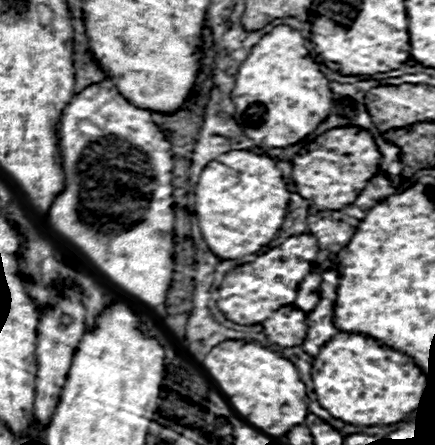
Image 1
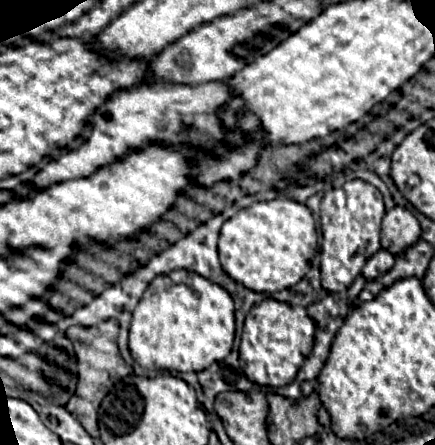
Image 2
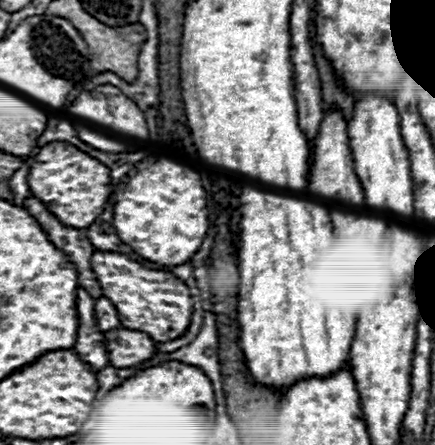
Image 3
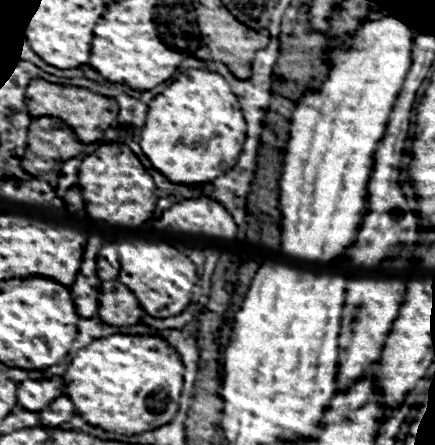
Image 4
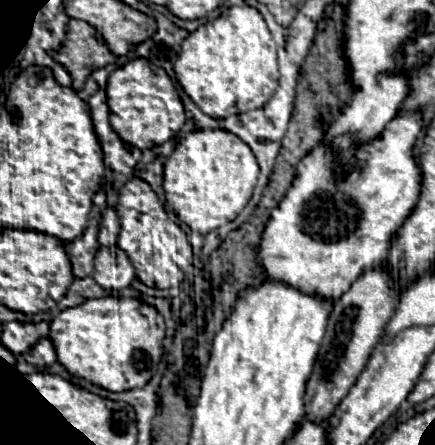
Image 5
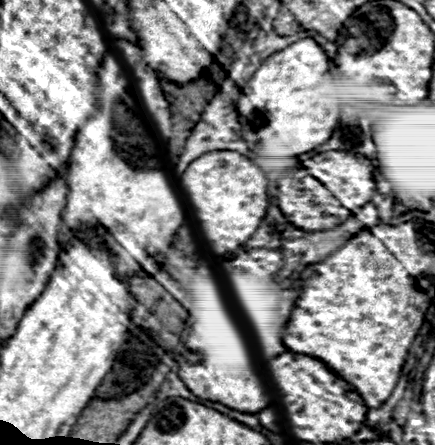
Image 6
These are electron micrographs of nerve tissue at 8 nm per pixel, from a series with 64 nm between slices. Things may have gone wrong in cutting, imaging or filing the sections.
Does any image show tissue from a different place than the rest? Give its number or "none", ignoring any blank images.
none

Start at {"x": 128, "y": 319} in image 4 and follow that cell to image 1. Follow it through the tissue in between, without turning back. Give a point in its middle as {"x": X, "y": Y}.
{"x": 287, "y": 327}

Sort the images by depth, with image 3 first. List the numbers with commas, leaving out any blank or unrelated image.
3, 4, 2, 5, 6, 1

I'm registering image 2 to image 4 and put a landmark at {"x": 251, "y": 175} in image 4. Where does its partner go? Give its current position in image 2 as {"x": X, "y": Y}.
{"x": 179, "y": 247}

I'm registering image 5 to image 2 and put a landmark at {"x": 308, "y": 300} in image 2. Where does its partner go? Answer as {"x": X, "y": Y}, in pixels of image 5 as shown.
{"x": 144, "y": 161}

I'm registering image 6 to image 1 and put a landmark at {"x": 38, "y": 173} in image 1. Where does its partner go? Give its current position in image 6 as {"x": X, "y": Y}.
{"x": 81, "y": 95}

